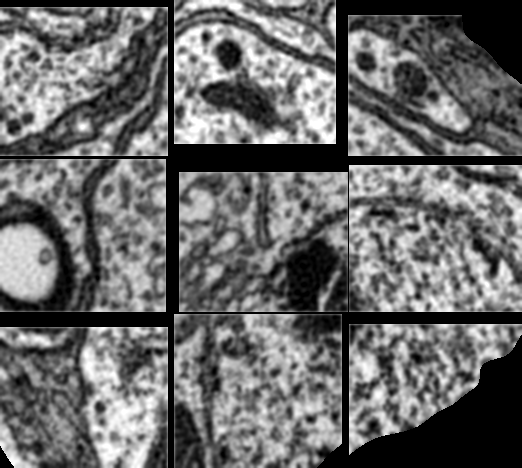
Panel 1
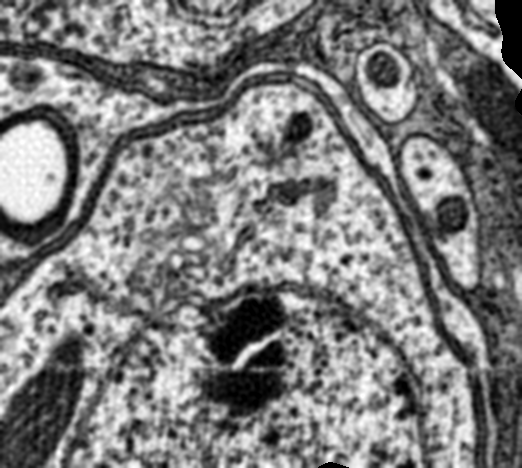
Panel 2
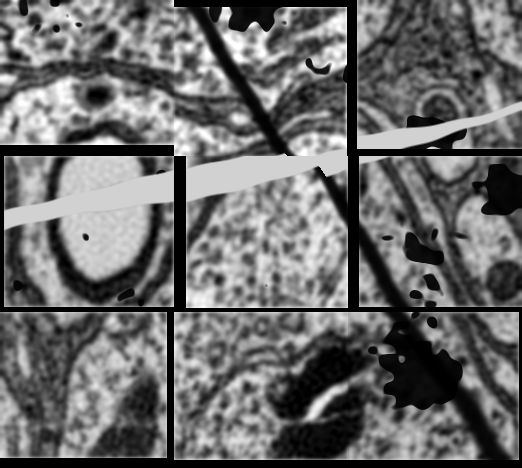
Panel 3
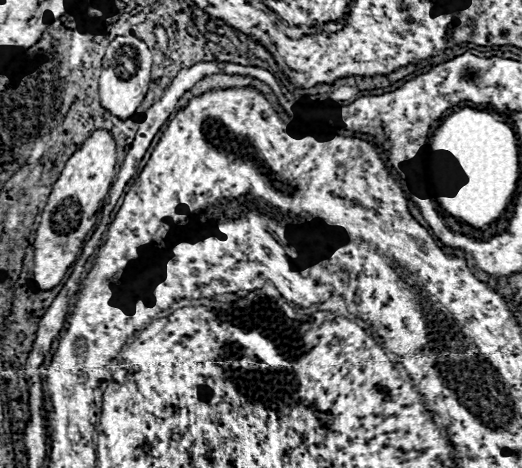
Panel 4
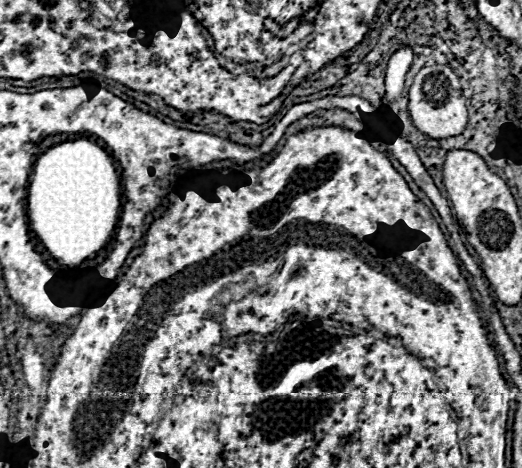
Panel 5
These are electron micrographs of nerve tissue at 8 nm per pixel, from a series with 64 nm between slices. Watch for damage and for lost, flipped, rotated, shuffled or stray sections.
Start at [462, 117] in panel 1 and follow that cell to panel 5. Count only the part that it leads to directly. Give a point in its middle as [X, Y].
[484, 205]

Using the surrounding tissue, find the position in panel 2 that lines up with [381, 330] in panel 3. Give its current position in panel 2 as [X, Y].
[304, 286]

